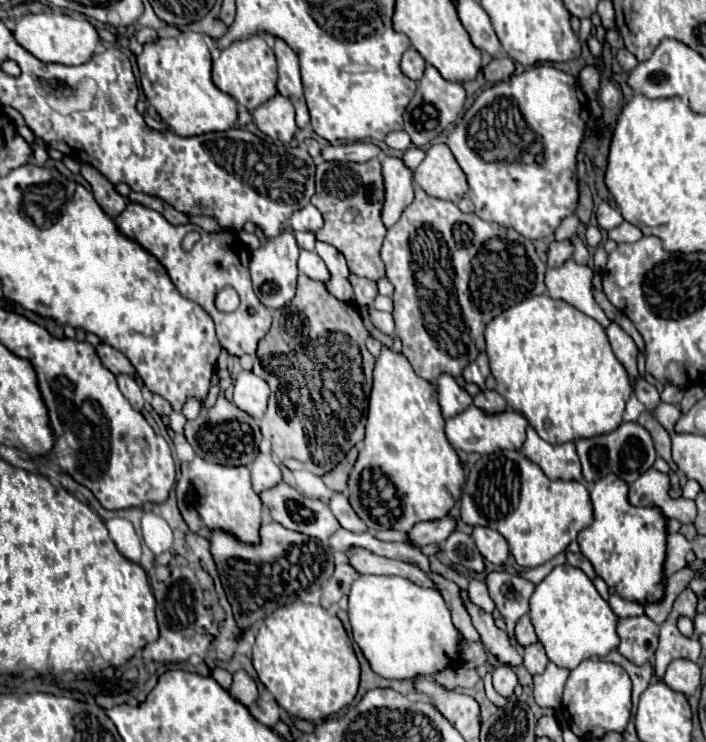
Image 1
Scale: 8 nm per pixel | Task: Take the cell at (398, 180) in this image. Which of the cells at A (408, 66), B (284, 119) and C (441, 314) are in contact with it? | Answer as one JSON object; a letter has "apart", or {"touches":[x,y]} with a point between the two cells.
{"A":"apart","B":"apart","C":{"touches":[405,208]}}

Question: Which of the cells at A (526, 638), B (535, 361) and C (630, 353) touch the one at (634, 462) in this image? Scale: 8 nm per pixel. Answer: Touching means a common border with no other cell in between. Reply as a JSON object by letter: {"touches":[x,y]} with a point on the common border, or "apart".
{"A":"apart","B":{"touches":[599,435]},"C":"apart"}

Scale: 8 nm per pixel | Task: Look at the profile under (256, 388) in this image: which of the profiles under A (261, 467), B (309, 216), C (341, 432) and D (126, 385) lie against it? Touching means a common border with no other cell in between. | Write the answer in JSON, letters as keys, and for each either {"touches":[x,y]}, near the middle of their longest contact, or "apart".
{"A":"apart","B":"apart","C":{"touches":[269,392]},"D":"apart"}

